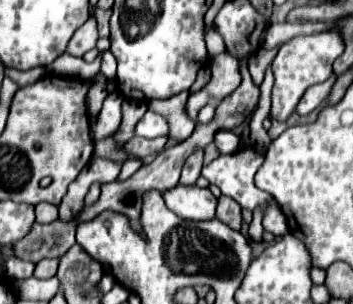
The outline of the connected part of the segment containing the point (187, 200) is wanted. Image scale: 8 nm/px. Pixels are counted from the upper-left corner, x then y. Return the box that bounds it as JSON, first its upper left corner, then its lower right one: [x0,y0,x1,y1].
[162,186,216,220]

